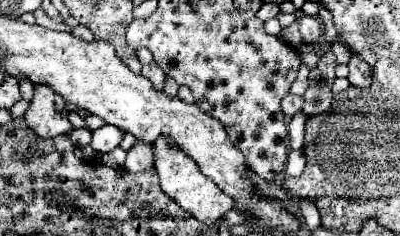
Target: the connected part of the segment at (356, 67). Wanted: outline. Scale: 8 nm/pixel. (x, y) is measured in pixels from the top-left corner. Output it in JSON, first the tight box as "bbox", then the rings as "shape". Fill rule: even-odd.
{"bbox":[347,55,371,87],"shape":[[[351,55],[347,79],[351,81],[353,87],[369,87],[371,85],[371,69],[359,55]]]}

